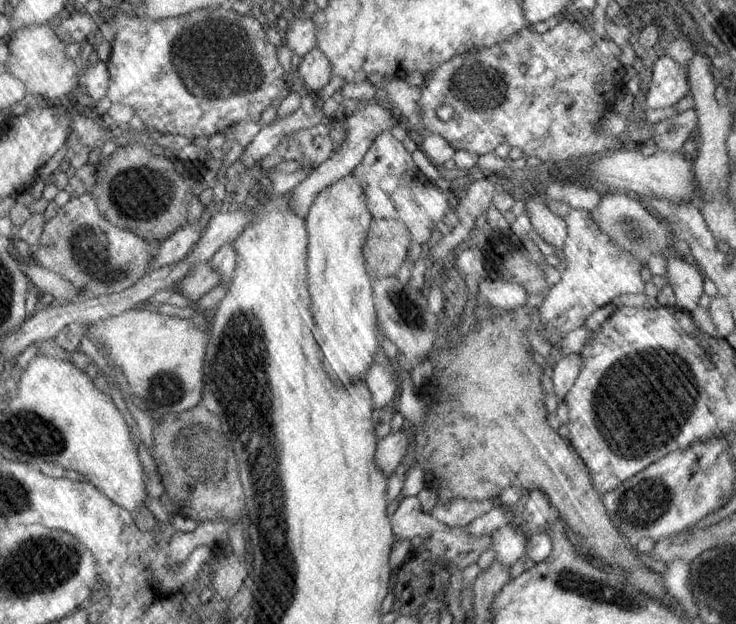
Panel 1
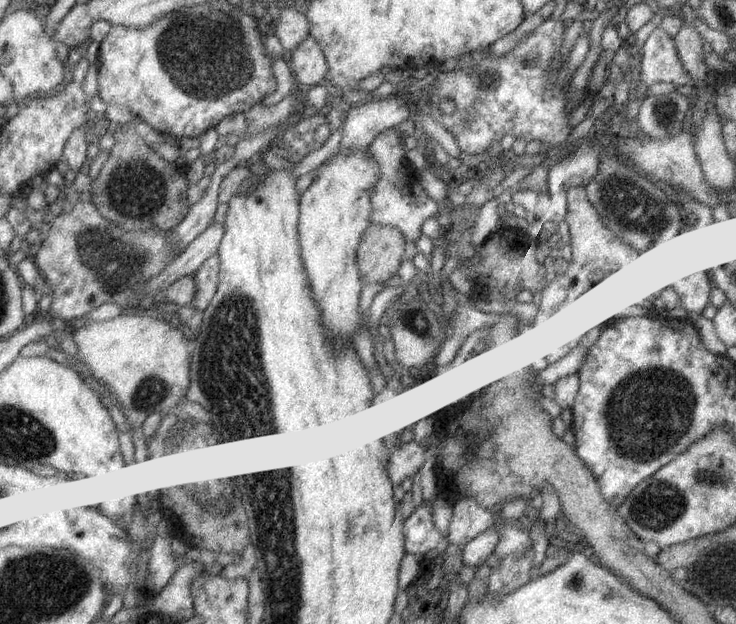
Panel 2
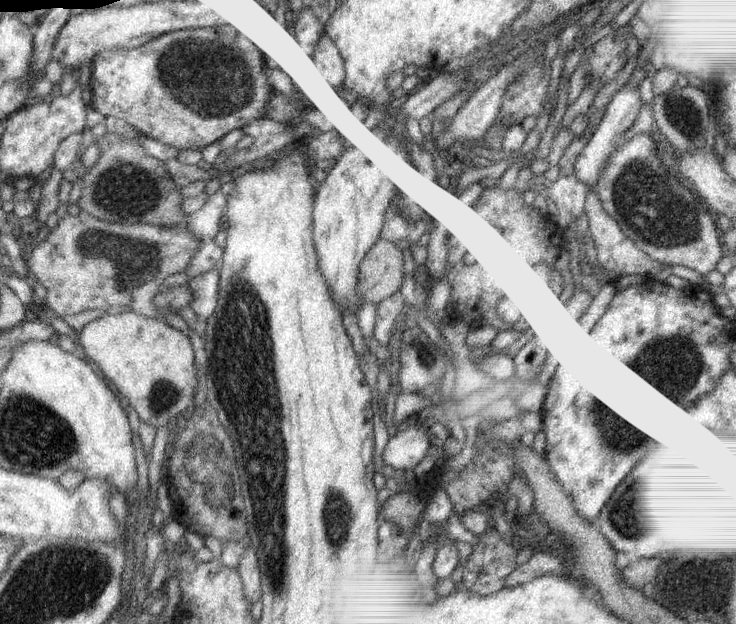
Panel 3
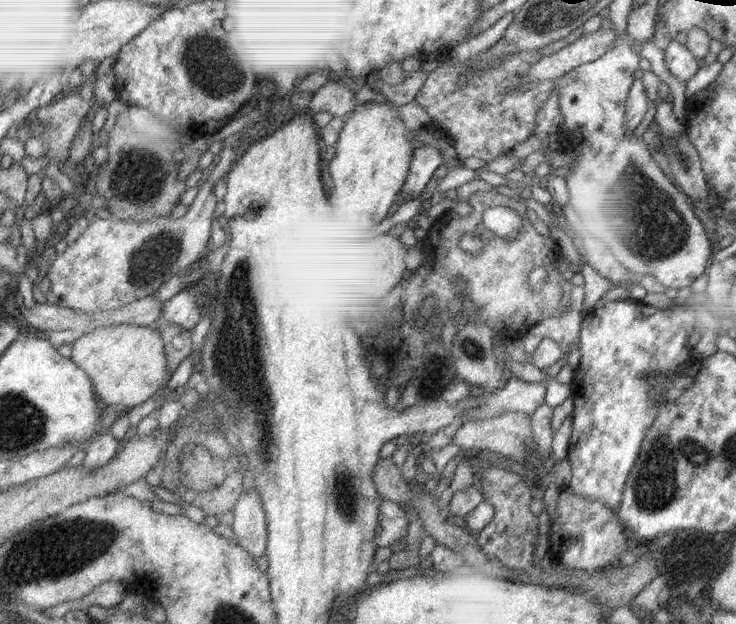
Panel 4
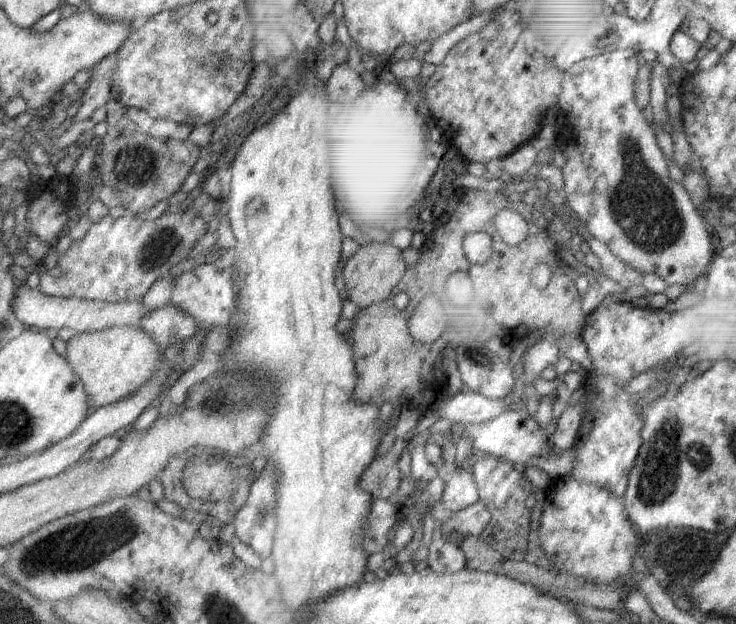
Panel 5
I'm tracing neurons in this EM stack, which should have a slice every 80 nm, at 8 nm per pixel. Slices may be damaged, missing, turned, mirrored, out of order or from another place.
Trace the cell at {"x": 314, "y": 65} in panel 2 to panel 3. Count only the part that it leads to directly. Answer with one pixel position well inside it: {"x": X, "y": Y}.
{"x": 327, "y": 65}

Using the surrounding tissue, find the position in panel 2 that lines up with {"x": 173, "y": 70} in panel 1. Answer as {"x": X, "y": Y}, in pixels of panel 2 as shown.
{"x": 164, "y": 67}

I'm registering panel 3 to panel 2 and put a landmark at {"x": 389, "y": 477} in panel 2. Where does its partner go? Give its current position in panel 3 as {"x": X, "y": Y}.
{"x": 371, "y": 472}

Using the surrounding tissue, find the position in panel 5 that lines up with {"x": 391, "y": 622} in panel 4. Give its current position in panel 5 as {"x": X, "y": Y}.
{"x": 394, "y": 623}

